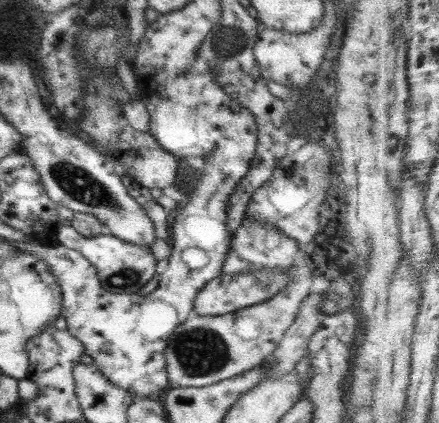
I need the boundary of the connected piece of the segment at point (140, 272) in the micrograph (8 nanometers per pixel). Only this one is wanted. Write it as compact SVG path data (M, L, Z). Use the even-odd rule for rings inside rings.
M70 223L61 224L56 230L56 238L61 246L78 251L91 262L97 271L99 282L105 291L111 293L135 294L136 290L147 284L157 273L157 259L153 256L151 247L125 243L112 235L95 237L82 236Z

